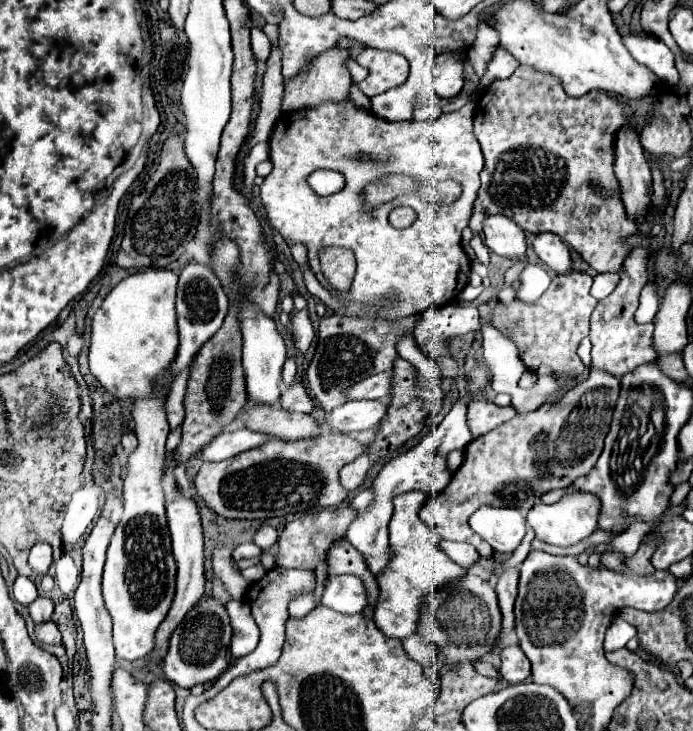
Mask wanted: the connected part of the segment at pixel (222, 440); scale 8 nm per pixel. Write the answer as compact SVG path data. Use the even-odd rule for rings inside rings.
M247 428L235 430L235 432L223 432L199 450L199 458L203 462L221 462L221 460L237 456L245 450L257 448L259 444L263 444L267 440L269 440L267 434L259 434L259 432L253 432Z

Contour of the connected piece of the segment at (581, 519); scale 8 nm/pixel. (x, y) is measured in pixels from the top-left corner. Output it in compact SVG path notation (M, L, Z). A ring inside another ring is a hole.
M579 492L579 494L567 494L555 504L543 504L537 502L529 514L527 514L527 524L533 528L535 538L555 544L555 546L573 546L587 536L591 536L597 528L597 512L599 512L599 498L589 492Z

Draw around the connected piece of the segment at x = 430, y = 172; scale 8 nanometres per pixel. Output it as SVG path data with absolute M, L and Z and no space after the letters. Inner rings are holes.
M351 102L285 112L277 120L269 138L273 170L261 186L263 206L287 244L303 244L307 248L309 266L321 286L347 306L343 314L397 320L445 306L467 286L471 262L463 252L461 232L469 222L479 190L479 174L485 166L483 150L473 134L473 110L475 104L469 102L461 110L443 114L437 120L411 122L409 136L407 122L381 120L355 108ZM319 168L341 172L345 176L345 188L331 196L317 196L307 186L307 176ZM387 172L409 174L423 182L457 180L463 186L463 194L451 206L427 204L411 194L391 200L391 204L377 208L373 214L363 212L363 206L359 206L363 184ZM397 206L409 206L417 212L417 220L409 228L397 230L389 224L389 212ZM323 246L353 250L357 272L349 292L337 292L321 274L317 252ZM389 294L393 294L391 304L381 306L377 312L369 310L377 302L383 304Z

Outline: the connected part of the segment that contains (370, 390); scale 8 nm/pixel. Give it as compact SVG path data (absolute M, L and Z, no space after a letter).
M387 372L383 374L375 374L375 376L369 376L367 380L361 380L353 386L349 386L345 390L345 396L347 396L347 402L359 402L359 400L381 400L385 402L385 412L387 410L387 404L389 400L386 399L388 395L391 396L391 376Z

